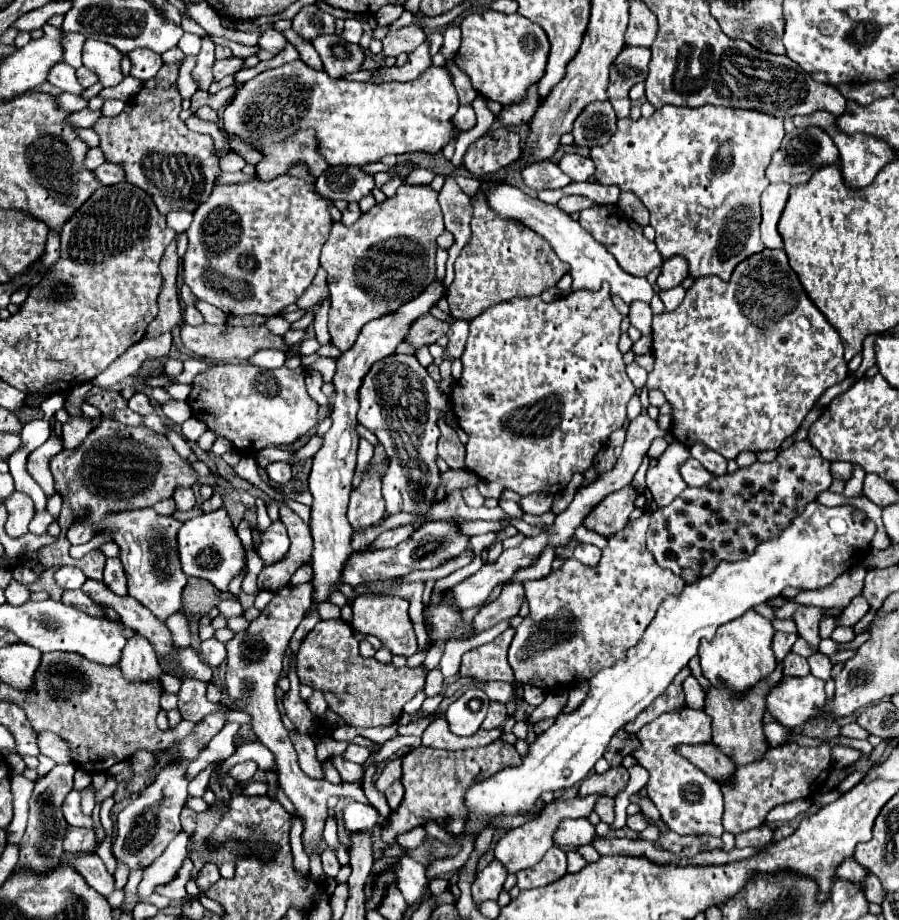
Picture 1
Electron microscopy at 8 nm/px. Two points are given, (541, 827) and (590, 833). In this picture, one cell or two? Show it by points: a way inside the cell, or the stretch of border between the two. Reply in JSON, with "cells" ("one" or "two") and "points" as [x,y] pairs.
{"cells":"two","points":[[555,845],[553,837],[561,821],[564,821],[566,818],[576,819],[588,817]]}

